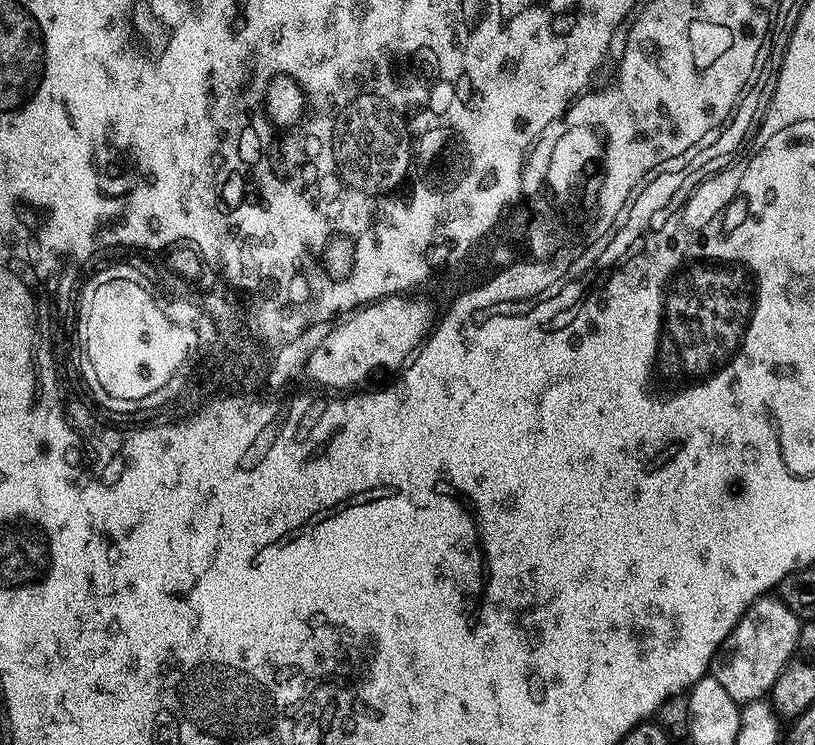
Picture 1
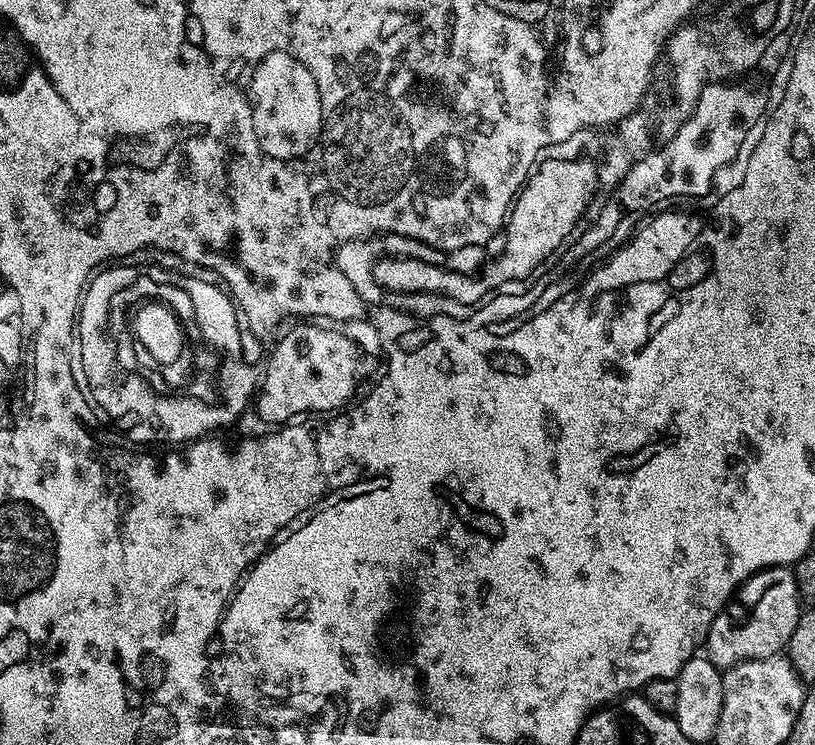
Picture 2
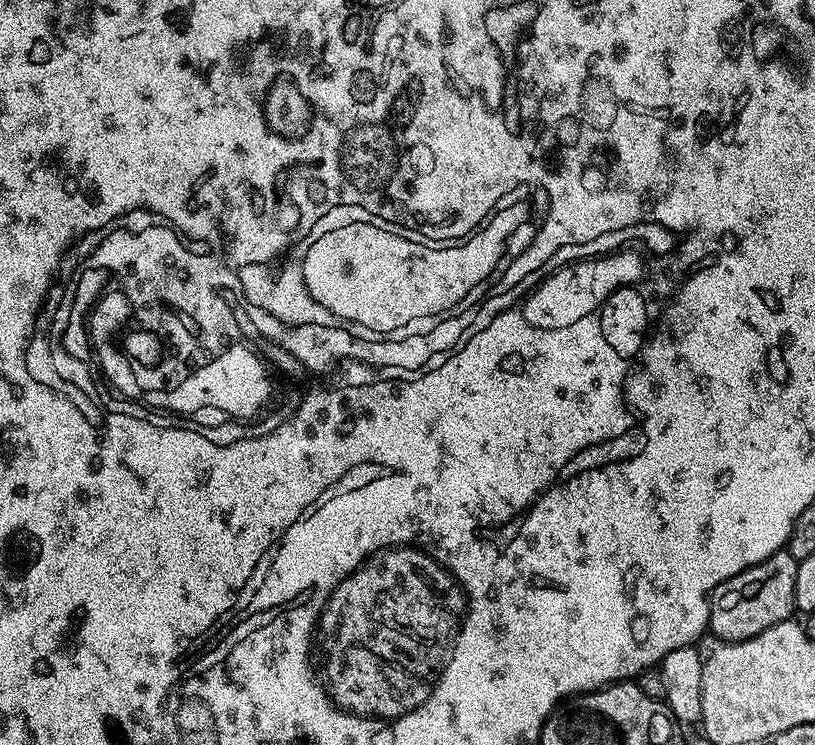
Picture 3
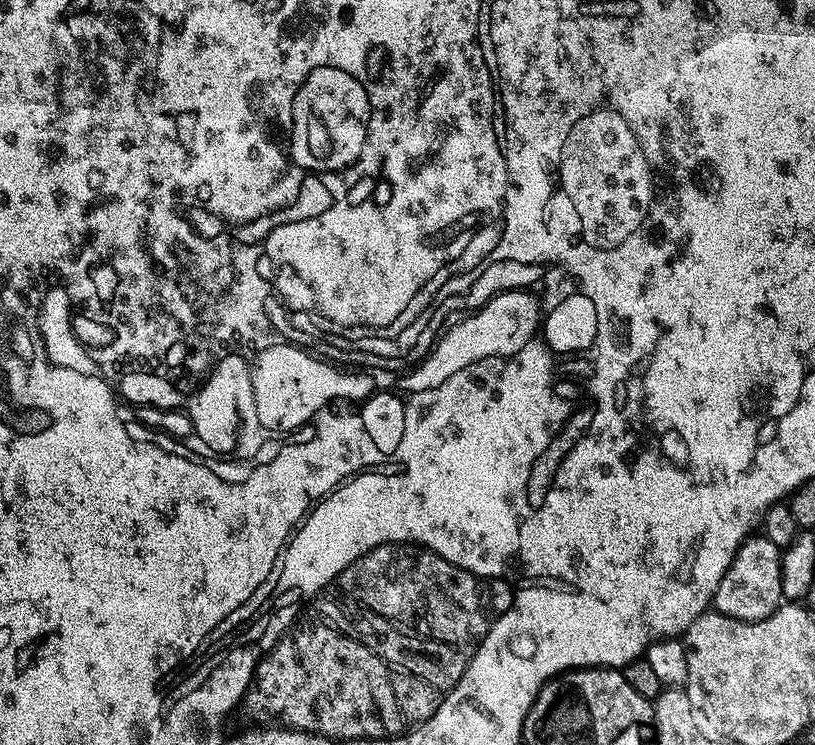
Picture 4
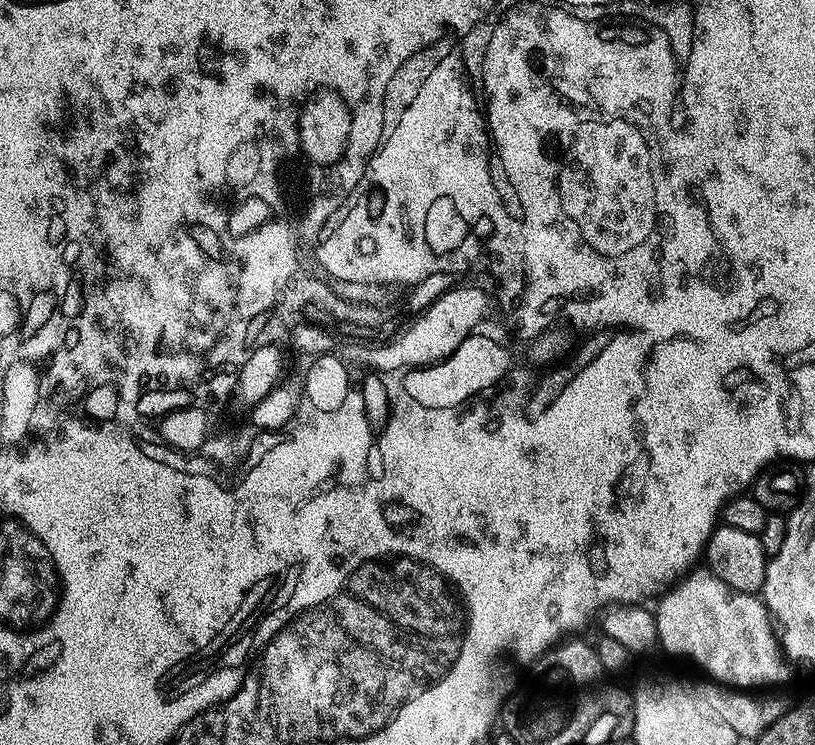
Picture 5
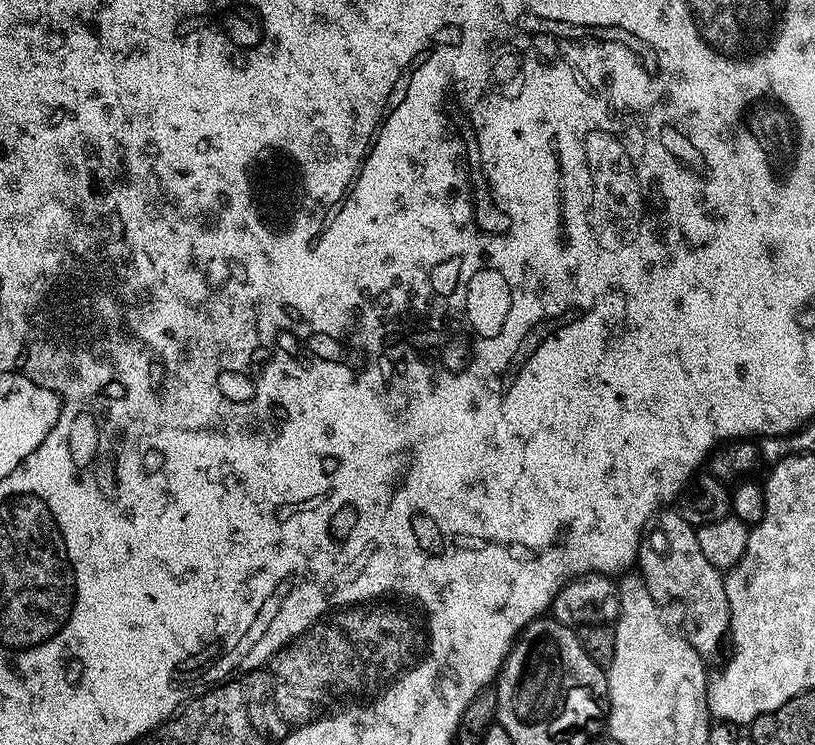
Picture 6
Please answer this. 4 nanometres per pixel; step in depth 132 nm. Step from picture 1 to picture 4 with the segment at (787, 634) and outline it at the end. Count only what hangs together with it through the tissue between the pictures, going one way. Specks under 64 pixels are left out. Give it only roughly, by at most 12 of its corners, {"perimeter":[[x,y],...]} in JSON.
{"perimeter":[[749,535],[718,582],[715,611],[765,620],[783,597],[782,550]]}

